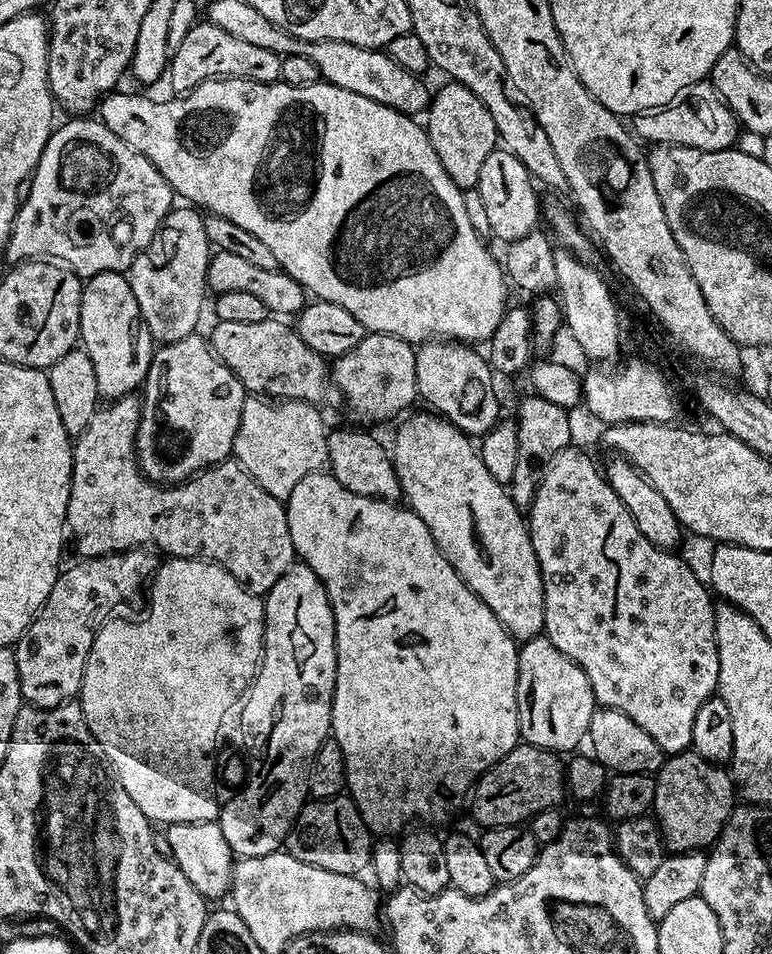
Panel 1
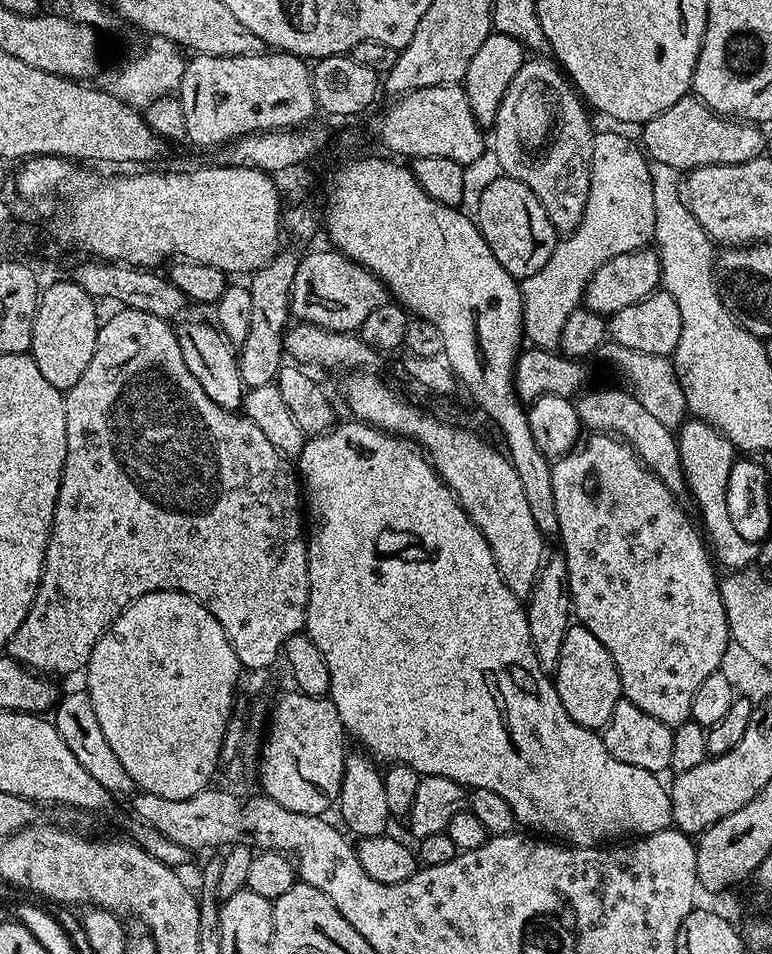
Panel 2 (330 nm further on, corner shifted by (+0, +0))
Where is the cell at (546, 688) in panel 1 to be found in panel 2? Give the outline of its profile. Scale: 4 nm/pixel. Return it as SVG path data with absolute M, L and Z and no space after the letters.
M579 622L569 623L562 638L562 650L554 669L554 683L566 714L583 728L603 729L610 714L614 714L614 706L622 698L620 675L614 658L610 658L606 646L602 646L602 642L598 642L598 638L594 638L594 634L590 634L590 630Z

